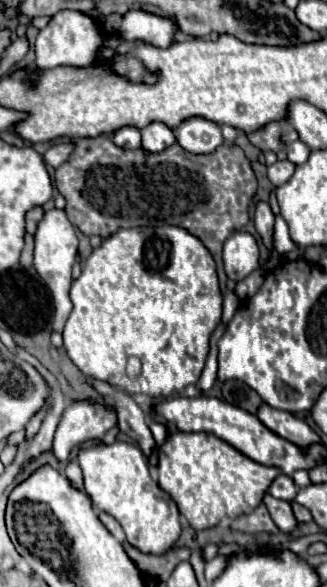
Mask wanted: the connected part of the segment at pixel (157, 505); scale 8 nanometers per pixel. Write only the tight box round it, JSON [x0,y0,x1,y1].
[77,442,181,554]

